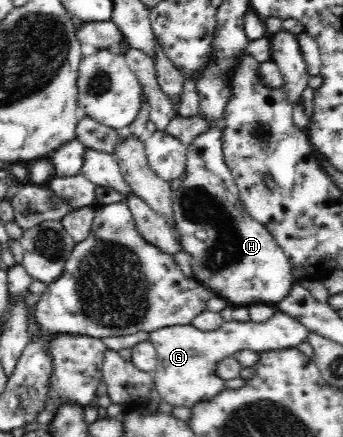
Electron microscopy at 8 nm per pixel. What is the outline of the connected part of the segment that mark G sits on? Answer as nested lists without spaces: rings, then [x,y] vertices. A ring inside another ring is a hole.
[[[279,310],[263,324],[255,322],[223,322],[219,330],[201,332],[195,326],[167,326],[151,332],[158,366],[152,372],[156,392],[171,406],[185,406],[192,409],[196,404],[211,400],[216,394],[226,390],[226,380],[218,375],[219,362],[234,356],[241,350],[269,351],[298,348],[308,342],[311,332],[299,320],[281,313]]]

